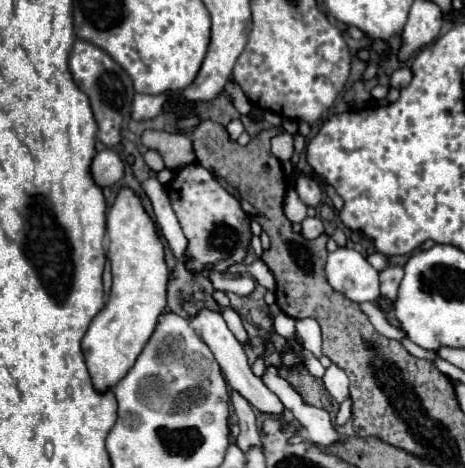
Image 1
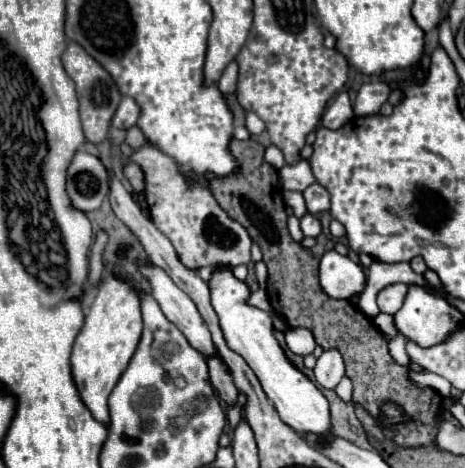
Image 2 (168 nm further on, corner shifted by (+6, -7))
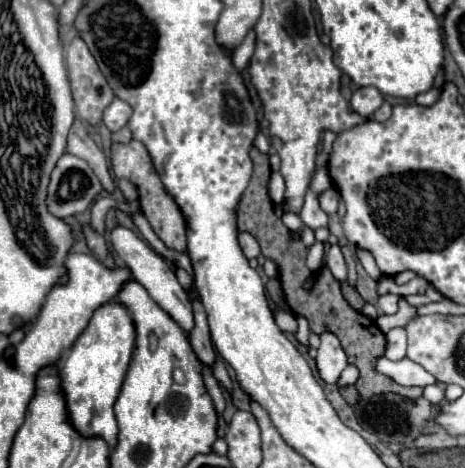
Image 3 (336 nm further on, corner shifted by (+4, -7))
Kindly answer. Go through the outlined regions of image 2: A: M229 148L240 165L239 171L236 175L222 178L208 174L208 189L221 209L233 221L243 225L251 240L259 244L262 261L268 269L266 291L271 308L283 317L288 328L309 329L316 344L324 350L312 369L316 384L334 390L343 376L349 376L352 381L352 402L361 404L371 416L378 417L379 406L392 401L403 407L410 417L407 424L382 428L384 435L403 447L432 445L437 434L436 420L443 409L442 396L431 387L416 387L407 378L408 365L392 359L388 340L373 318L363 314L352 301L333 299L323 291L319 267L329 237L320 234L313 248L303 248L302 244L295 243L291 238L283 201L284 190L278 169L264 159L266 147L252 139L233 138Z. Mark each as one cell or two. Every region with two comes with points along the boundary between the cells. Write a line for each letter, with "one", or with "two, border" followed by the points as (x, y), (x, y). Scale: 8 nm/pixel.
A: two, border (324, 350), (329, 347), (335, 347), (341, 353), (346, 375)

